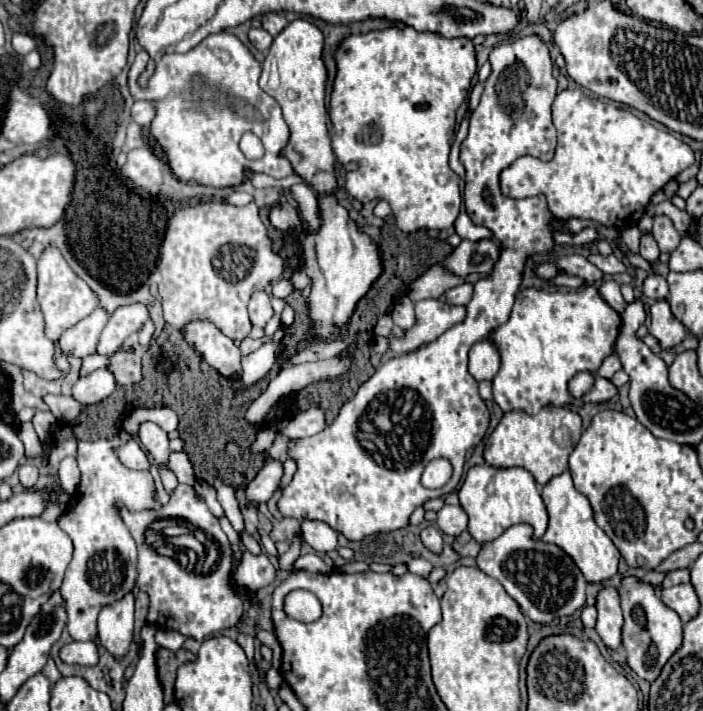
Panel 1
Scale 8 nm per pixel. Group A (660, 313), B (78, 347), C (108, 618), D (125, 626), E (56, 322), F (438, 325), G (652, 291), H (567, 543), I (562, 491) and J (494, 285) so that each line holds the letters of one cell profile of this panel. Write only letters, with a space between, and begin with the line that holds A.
A
B
C D
E
F
G
H I
J

